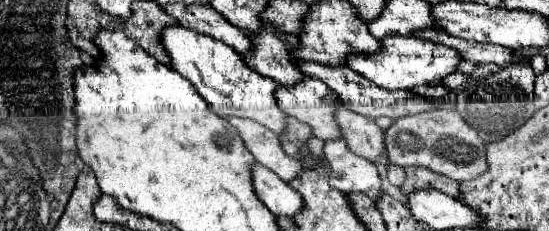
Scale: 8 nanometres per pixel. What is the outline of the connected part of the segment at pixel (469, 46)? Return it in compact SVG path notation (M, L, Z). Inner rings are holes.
M416 32L416 38L436 40L436 44L448 44L460 52L462 60L470 60L474 64L494 62L498 66L506 66L512 60L512 50L496 46L496 44L480 44L474 40L460 40L446 32Z

